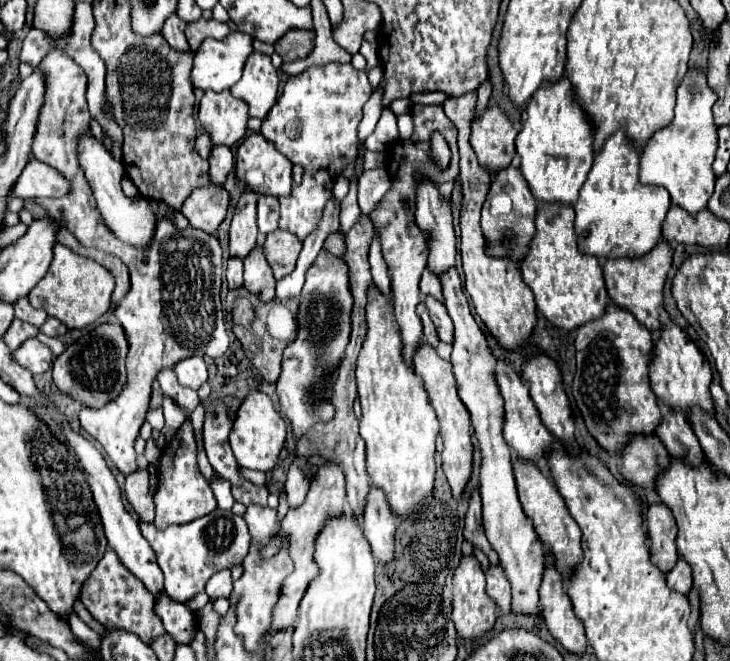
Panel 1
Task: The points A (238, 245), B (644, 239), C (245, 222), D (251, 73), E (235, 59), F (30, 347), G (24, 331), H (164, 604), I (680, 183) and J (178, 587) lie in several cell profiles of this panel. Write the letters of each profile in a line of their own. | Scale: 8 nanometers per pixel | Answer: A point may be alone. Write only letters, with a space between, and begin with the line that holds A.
A C
B
D
E
F
G
H
I
J

